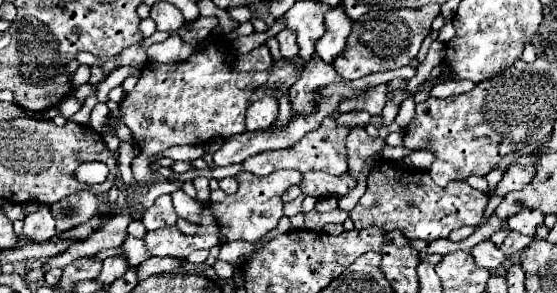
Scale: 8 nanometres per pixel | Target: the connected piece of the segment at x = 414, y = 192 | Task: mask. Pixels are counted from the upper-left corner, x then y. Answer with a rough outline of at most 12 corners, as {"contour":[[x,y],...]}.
{"contour":[[380,164],[350,212],[356,230],[436,240],[478,226],[488,194]]}

